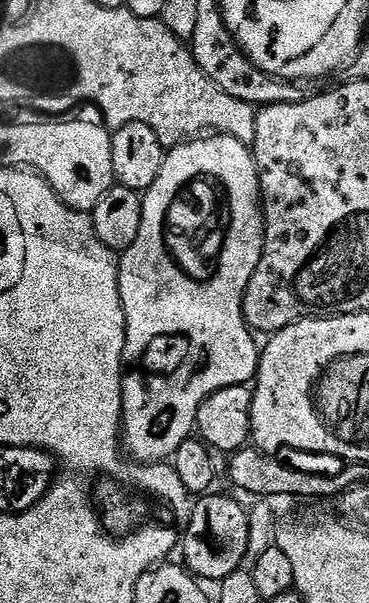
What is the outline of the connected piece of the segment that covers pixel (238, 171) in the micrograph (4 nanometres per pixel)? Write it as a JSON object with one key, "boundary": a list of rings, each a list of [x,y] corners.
{"boundary":[[[208,135],[203,139],[189,139],[175,147],[167,150],[164,158],[164,166],[158,175],[158,179],[154,179],[154,183],[143,194],[144,206],[142,207],[142,227],[138,227],[138,239],[134,239],[134,243],[130,248],[123,250],[120,262],[120,298],[122,299],[122,307],[126,315],[126,343],[124,344],[124,355],[122,358],[122,395],[123,395],[123,419],[121,421],[122,445],[128,453],[140,463],[164,463],[167,462],[178,451],[178,447],[182,447],[182,443],[189,440],[193,436],[196,428],[197,413],[202,403],[211,394],[222,390],[227,386],[245,385],[255,380],[257,368],[260,365],[261,346],[256,346],[257,338],[254,336],[253,330],[249,329],[247,323],[244,322],[244,292],[250,283],[250,279],[254,275],[254,271],[258,267],[258,263],[262,259],[262,251],[264,250],[264,210],[262,208],[262,198],[260,196],[260,173],[256,169],[256,154],[245,142],[234,139],[233,137],[225,137],[223,135]]]}

